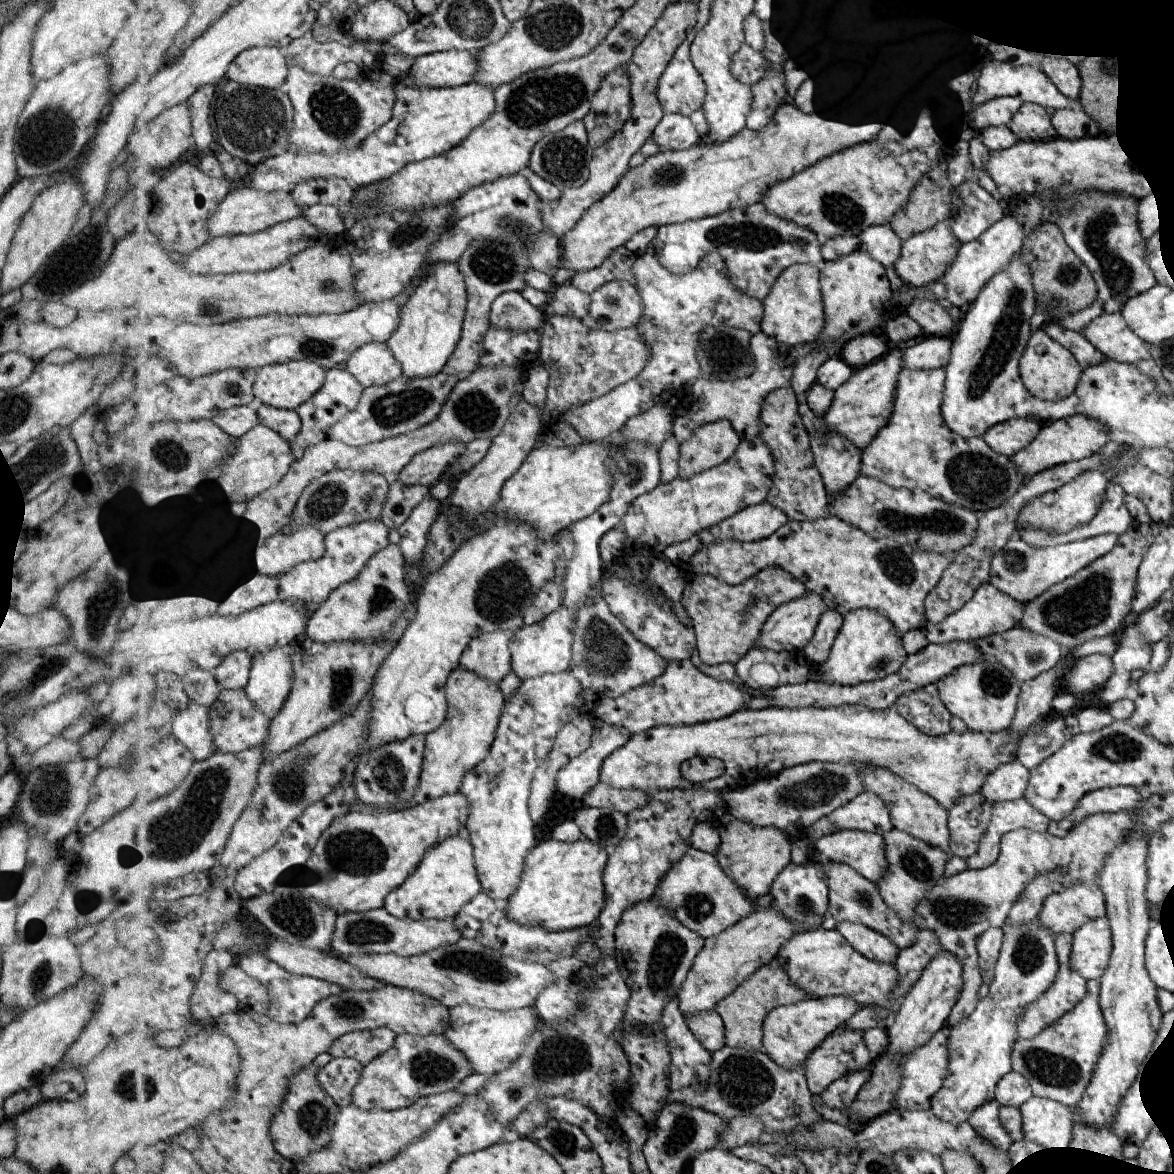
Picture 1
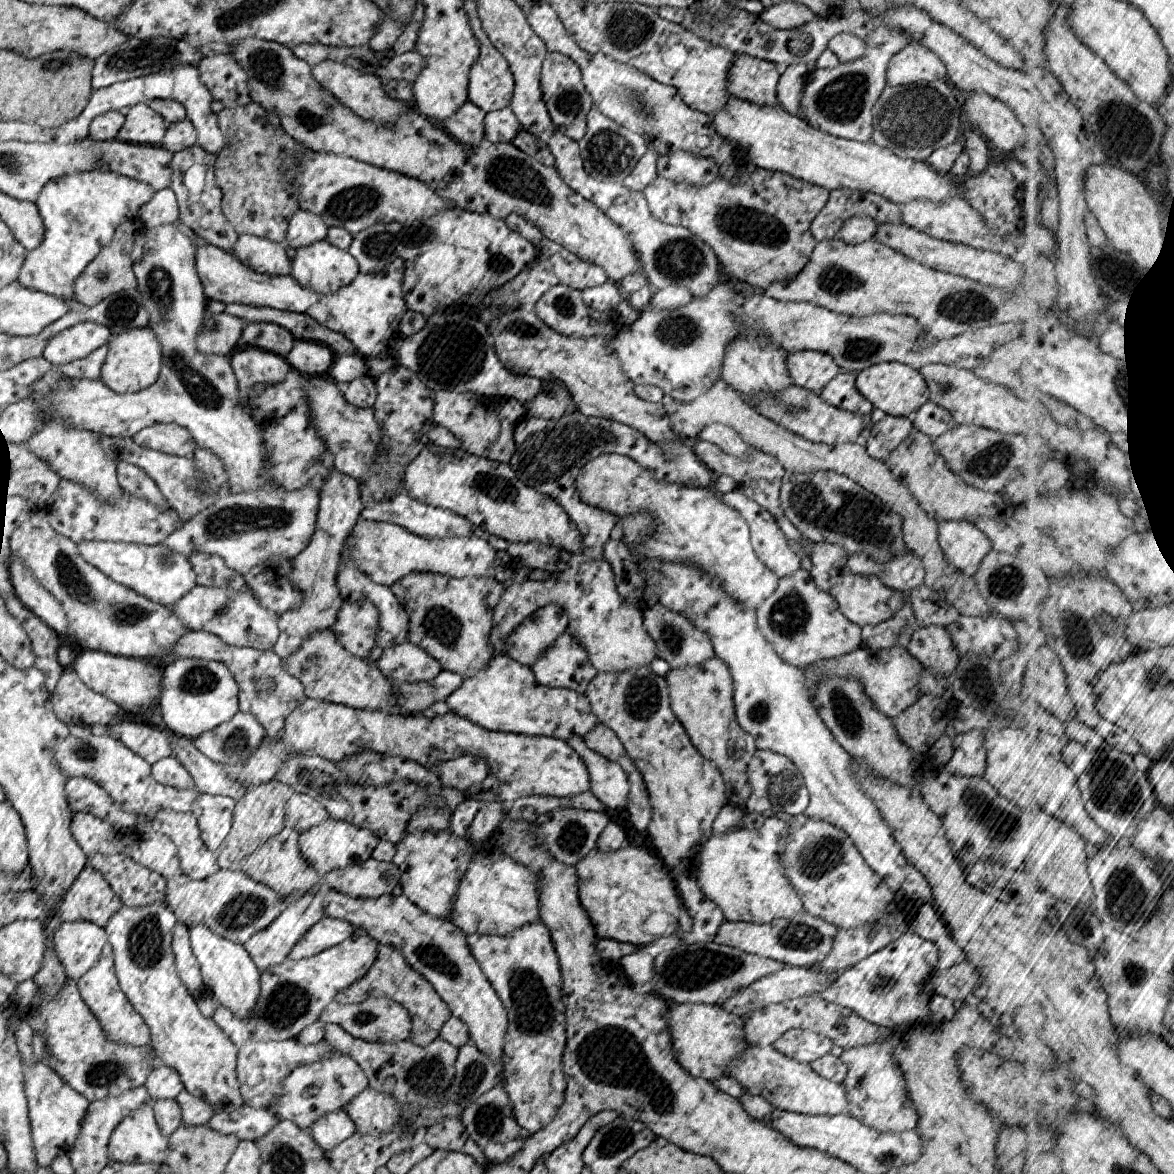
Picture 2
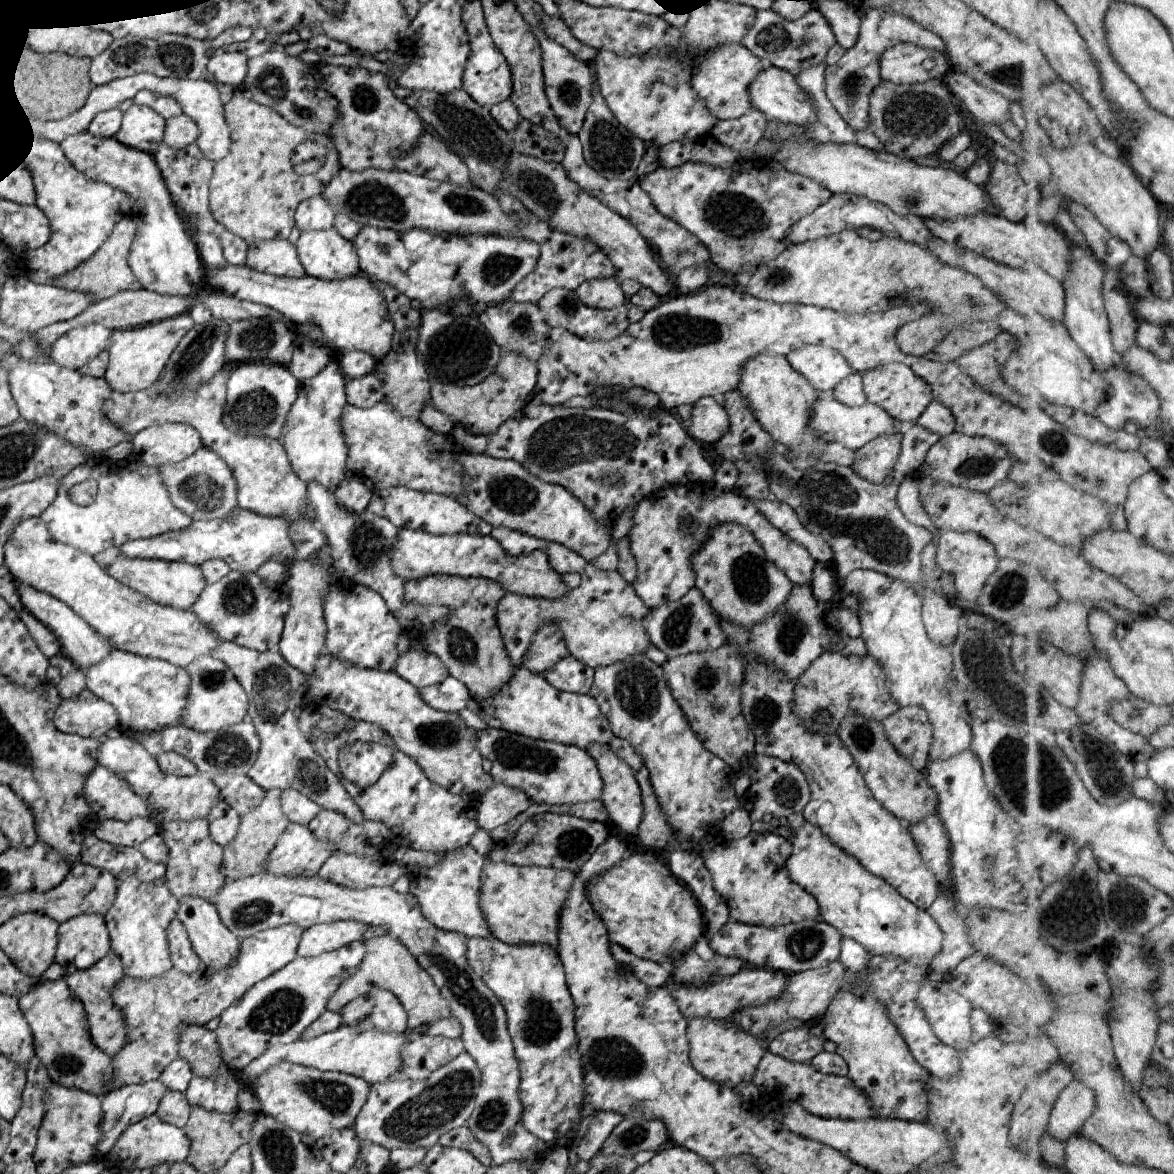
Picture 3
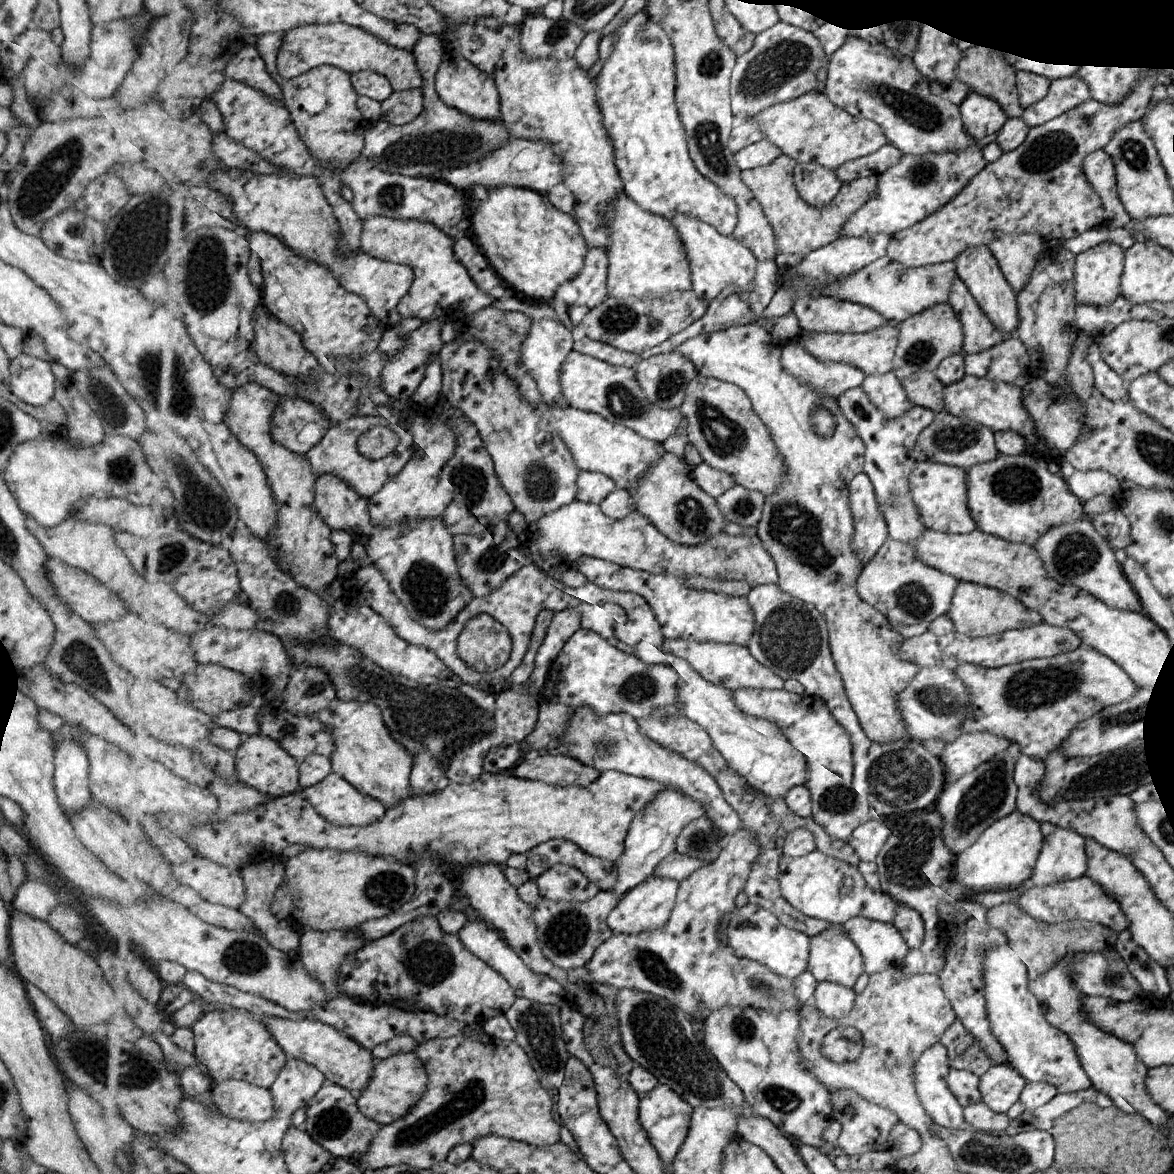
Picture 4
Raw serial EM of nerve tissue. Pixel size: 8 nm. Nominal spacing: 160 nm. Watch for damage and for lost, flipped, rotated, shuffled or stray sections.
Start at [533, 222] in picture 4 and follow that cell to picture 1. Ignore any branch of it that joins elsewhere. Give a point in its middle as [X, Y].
[562, 885]

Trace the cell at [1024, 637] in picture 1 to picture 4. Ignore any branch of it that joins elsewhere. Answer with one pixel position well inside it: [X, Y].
[890, 442]

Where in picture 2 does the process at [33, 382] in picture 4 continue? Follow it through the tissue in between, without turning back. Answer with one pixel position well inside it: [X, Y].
[1167, 778]

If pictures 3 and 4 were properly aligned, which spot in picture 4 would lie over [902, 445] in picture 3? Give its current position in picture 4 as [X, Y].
[271, 713]

